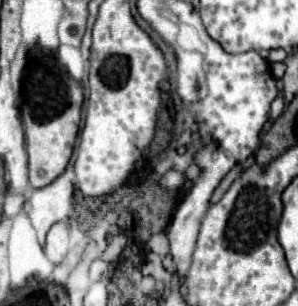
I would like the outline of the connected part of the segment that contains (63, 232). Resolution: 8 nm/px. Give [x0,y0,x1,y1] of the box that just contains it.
[45,223,69,263]

